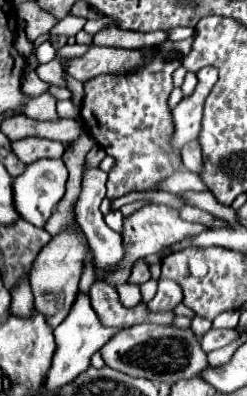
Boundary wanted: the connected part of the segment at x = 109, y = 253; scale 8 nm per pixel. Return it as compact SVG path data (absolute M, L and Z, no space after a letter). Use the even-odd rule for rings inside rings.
M84 166L84 182L82 182L82 192L80 192L80 198L76 202L76 222L80 224L86 240L88 240L88 246L92 250L92 256L94 256L94 264L100 272L104 274L112 274L118 270L122 258L124 258L124 246L122 246L122 236L118 232L114 232L112 228L106 226L104 222L104 216L100 214L98 206L100 202L106 198L106 172L102 172L100 168L92 168L92 166Z

